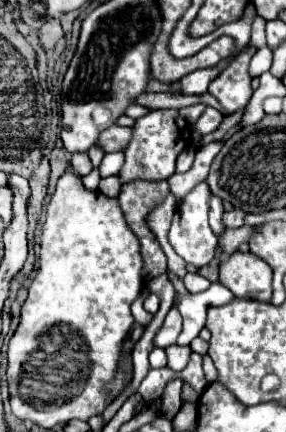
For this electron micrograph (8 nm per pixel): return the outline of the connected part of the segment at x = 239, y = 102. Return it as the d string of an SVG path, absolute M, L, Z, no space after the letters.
M246 46L244 52L222 72L222 80L212 80L208 92L216 96L216 100L228 110L236 112L238 108L244 108L252 96L248 76L248 64L250 58L258 52L256 46Z

